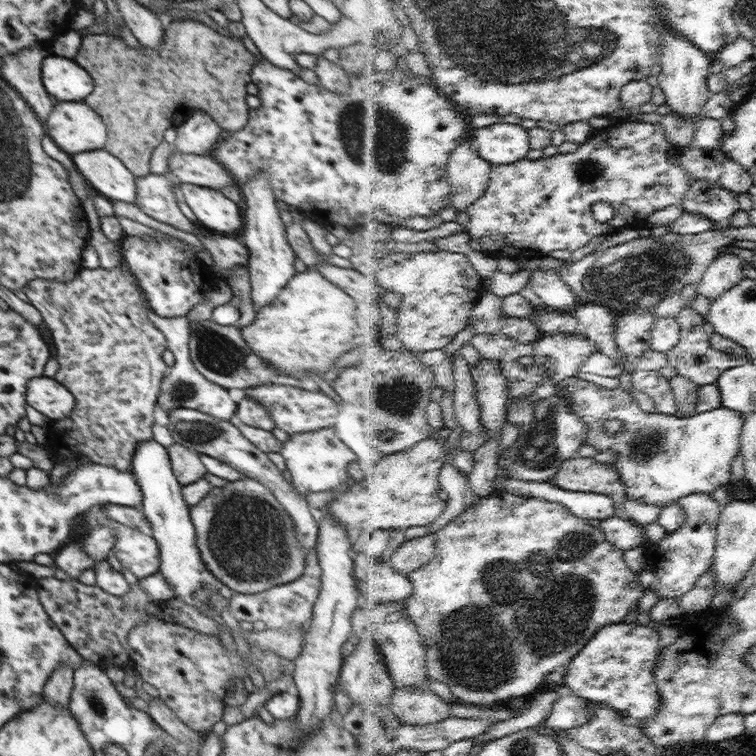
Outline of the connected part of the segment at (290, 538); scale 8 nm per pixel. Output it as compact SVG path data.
M244 476L228 481L222 487L213 487L206 497L189 508L192 525L196 529L196 548L204 566L222 584L235 593L256 594L282 584L288 584L303 574L306 565L306 551L296 539L293 519L278 502L274 493L259 481Z

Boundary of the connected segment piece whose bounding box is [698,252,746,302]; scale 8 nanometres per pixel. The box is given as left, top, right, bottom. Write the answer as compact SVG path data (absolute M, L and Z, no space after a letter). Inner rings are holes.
M736 252L722 253L708 268L704 281L698 284L698 292L706 294L712 302L718 300L722 293L738 286L746 278L744 268L746 261Z

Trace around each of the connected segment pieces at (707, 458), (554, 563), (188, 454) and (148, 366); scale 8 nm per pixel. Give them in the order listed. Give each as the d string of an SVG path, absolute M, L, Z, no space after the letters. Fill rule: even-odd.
M574 377L563 379L560 382L565 386L565 396L575 408L575 412L590 426L589 444L598 452L606 452L610 449L617 452L616 467L622 473L624 483L628 485L628 497L664 508L679 502L688 495L714 494L716 489L731 482L730 480L734 476L732 464L734 464L736 456L743 452L743 432L747 419L742 412L721 407L711 412L695 414L692 417L660 414L659 412L657 414L645 413L636 398L632 398L622 388L607 390L592 384L592 382ZM616 418L624 420L627 426L624 432L610 436L605 430L605 423Z
M501 490L488 498L483 498L480 503L464 512L437 536L439 538L438 555L428 565L422 565L422 568L410 574L415 589L414 594L406 600L405 606L412 619L418 624L423 641L428 648L429 676L445 682L450 686L454 697L457 700L462 698L462 702L465 703L488 705L498 700L508 700L508 698L526 696L534 692L536 688L540 688L546 676L552 674L556 668L570 666L570 662L591 643L602 627L624 622L630 610L636 608L644 596L643 580L640 579L640 574L628 564L627 553L608 541L600 527L594 528L589 519L577 516L571 508L560 502Z
M172 444L167 448L171 467L181 485L189 485L200 480L206 474L206 466L202 464L199 454L180 444Z
M83 267L70 281L60 282L36 277L23 288L23 292L29 298L30 304L40 311L44 324L52 334L56 361L60 365L53 380L64 384L72 395L76 394L72 424L64 426L55 422L52 424L52 428L56 426L52 434L48 431L45 445L50 462L46 468L50 482L60 483L72 469L90 463L132 473L132 458L136 446L153 440L154 409L161 381L168 372L168 366L162 359L162 353L167 349L166 337L148 318L144 294L135 276L130 270L124 271L120 267Z

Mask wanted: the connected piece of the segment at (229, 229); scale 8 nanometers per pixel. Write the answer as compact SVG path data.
M180 183L178 191L196 215L197 224L218 234L236 234L243 228L238 205L222 192L200 185Z

